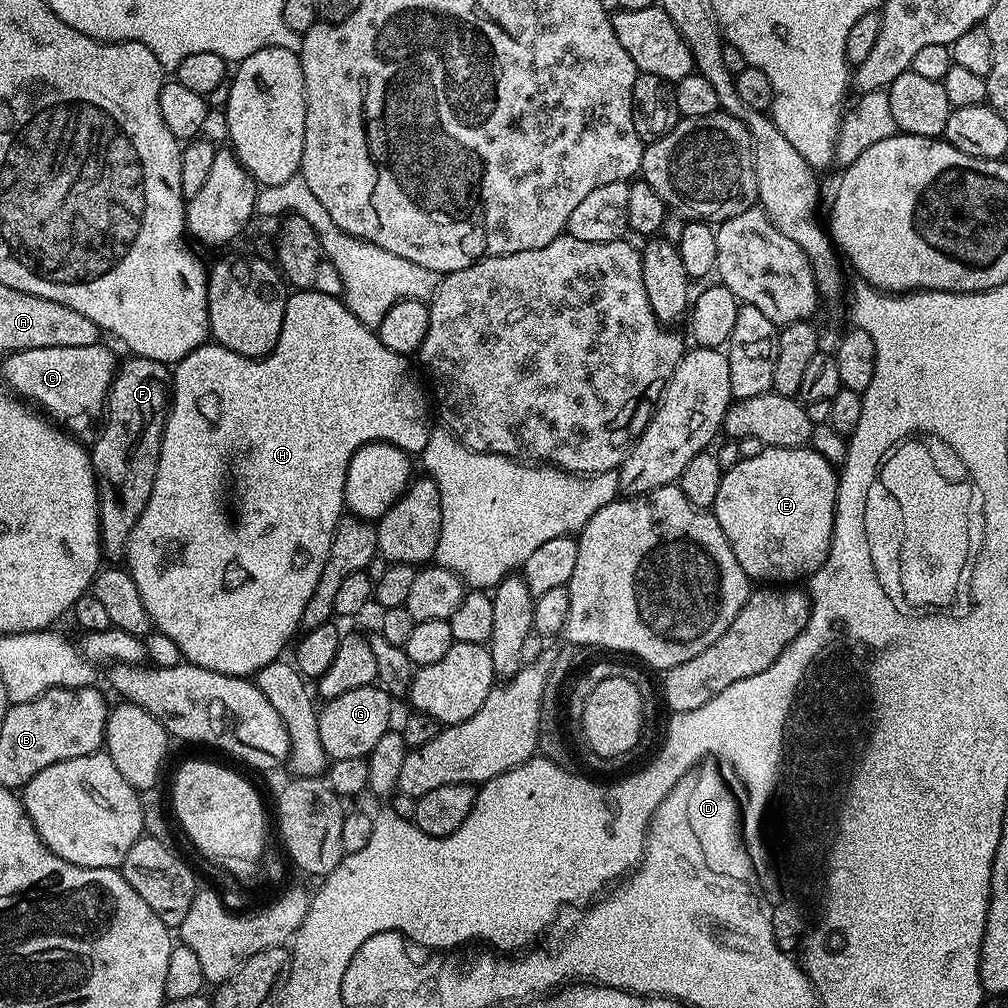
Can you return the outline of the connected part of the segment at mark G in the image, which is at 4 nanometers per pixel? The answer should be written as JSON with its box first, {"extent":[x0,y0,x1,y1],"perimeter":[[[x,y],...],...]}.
{"extent":[318,684,393,760],"perimeter":[[[376,684],[360,686],[358,690],[346,690],[338,698],[327,701],[319,711],[318,736],[325,754],[332,760],[342,758],[365,759],[378,746],[382,734],[390,731],[393,697]]]}

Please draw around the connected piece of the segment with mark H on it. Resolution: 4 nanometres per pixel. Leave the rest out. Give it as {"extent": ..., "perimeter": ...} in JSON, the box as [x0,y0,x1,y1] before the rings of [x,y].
{"extent":[126,290,433,678],"perimeter":[[[296,290],[286,302],[282,334],[276,348],[268,355],[259,358],[243,356],[234,350],[226,350],[218,343],[205,342],[175,365],[170,376],[170,407],[164,421],[164,437],[160,443],[154,486],[146,502],[146,510],[142,510],[128,539],[126,570],[134,578],[138,594],[142,594],[142,602],[146,602],[155,631],[173,639],[187,663],[227,676],[246,678],[285,655],[284,647],[288,639],[290,644],[297,635],[302,610],[306,610],[306,602],[310,602],[310,594],[314,594],[314,586],[318,586],[322,566],[326,566],[326,558],[330,554],[334,530],[346,512],[344,491],[350,458],[363,444],[377,442],[392,444],[409,454],[420,454],[432,432],[433,425],[428,424],[430,400],[424,397],[424,388],[416,381],[408,360],[407,355],[382,346],[379,335],[362,323],[343,299],[330,294]]]}

